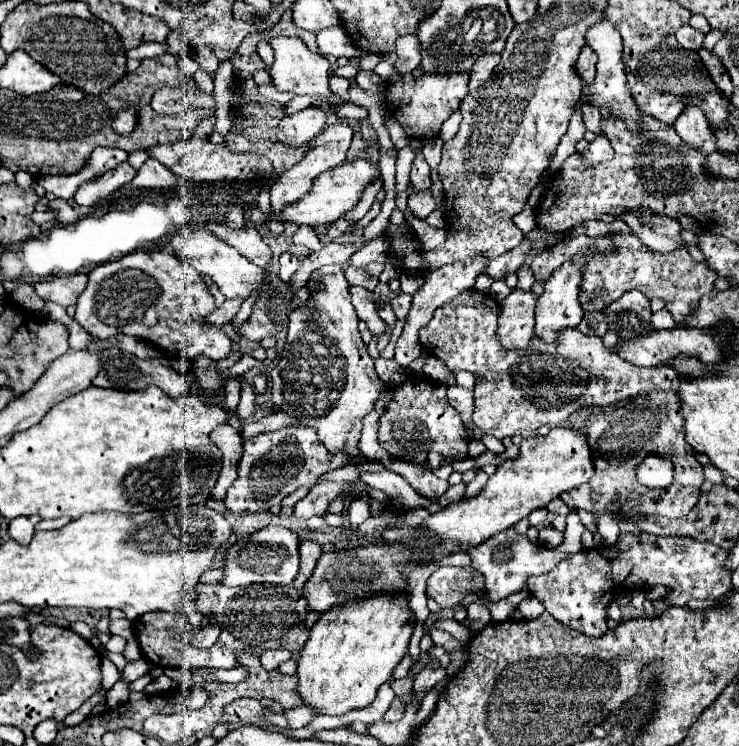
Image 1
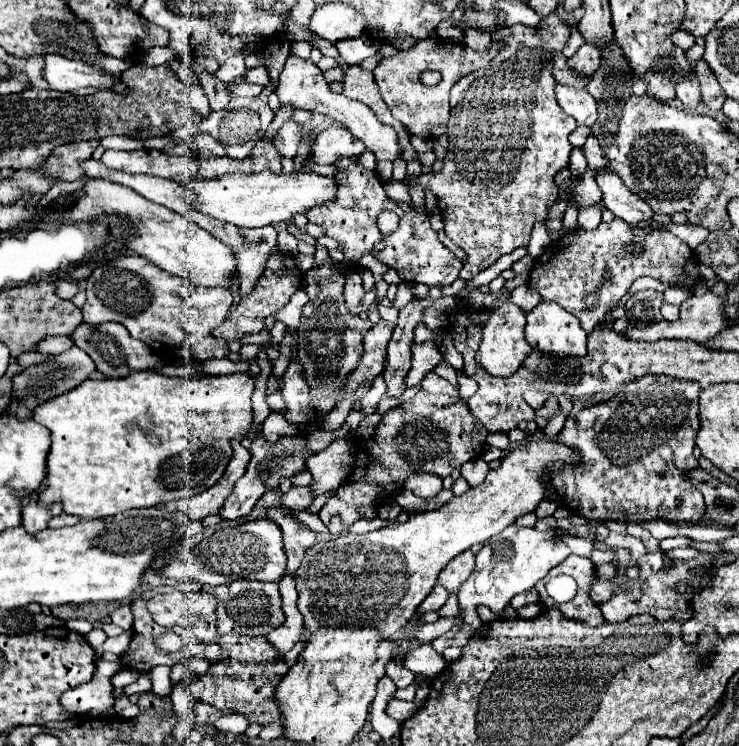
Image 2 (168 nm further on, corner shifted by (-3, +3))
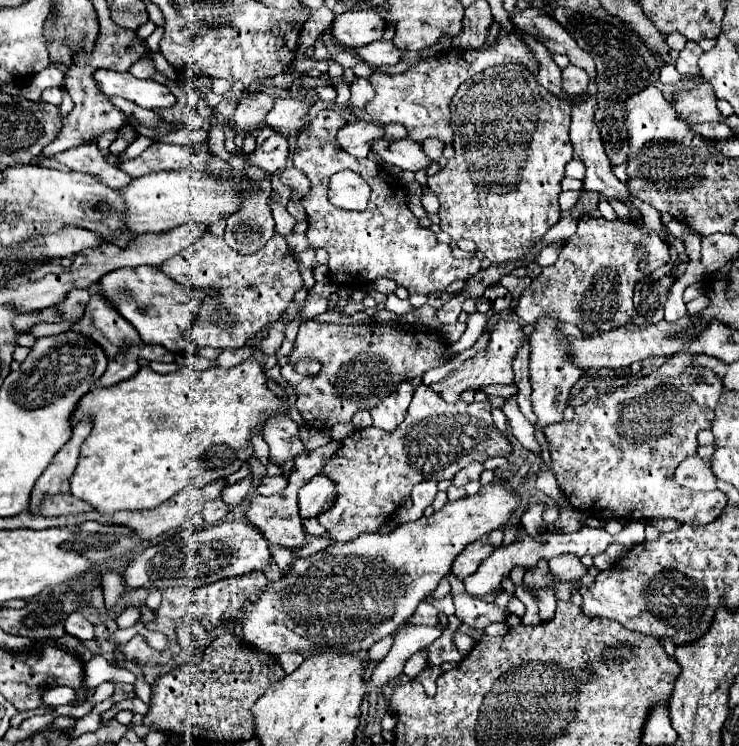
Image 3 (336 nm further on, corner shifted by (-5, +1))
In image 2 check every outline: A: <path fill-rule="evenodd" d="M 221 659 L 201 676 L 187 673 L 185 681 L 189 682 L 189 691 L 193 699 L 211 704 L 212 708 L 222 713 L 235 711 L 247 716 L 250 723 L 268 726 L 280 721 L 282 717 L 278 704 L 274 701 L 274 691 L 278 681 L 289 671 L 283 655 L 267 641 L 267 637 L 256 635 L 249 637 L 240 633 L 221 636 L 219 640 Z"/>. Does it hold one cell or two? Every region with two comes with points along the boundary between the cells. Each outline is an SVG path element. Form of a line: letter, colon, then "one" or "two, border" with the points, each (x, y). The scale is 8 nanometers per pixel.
A: one

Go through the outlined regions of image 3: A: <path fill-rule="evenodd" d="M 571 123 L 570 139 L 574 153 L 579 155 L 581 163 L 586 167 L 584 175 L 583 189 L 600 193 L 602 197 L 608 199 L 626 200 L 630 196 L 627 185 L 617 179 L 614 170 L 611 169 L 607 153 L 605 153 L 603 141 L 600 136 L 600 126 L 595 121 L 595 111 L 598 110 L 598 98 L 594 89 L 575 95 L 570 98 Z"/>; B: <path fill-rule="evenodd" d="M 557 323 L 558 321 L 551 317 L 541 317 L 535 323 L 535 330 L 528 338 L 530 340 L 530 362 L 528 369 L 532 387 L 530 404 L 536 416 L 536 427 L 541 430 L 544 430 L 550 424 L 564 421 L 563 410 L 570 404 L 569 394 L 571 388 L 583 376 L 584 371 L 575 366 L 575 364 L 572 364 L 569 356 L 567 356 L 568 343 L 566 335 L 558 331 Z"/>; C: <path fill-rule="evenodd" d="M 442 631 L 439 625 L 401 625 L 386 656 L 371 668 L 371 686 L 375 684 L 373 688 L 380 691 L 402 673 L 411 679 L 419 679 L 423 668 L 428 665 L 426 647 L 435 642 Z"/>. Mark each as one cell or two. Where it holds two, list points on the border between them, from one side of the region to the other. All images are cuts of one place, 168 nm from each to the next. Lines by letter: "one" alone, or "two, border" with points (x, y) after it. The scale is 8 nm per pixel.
A: one
B: one
C: two, border (425, 649), (419, 649), (404, 664), (403, 672)

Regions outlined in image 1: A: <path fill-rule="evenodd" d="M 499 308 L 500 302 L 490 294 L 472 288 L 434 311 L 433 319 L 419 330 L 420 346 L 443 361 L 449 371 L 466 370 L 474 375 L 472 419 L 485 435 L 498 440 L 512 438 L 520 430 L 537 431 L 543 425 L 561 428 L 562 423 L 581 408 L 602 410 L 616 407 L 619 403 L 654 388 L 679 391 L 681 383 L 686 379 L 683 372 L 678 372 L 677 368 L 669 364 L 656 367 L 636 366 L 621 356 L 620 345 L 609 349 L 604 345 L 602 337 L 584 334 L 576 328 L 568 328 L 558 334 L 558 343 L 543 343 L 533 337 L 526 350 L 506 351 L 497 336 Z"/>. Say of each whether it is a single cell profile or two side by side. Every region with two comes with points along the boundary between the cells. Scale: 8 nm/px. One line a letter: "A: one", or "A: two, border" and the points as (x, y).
A: one

